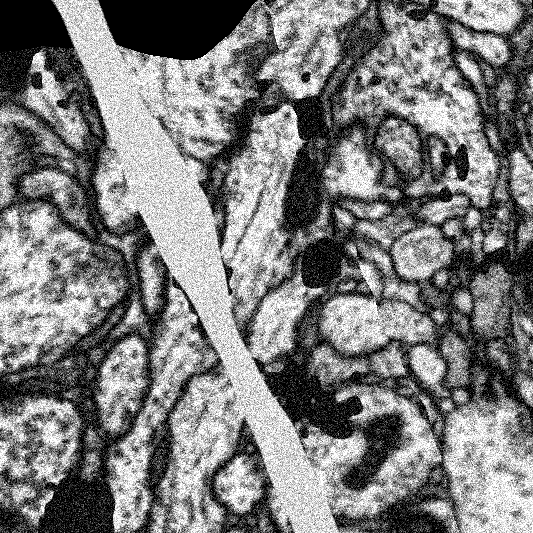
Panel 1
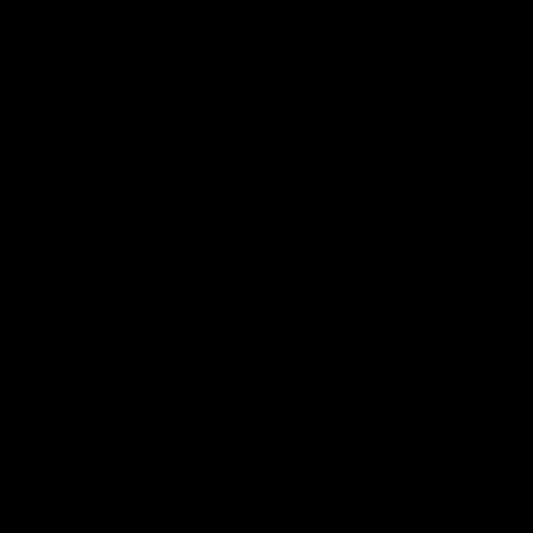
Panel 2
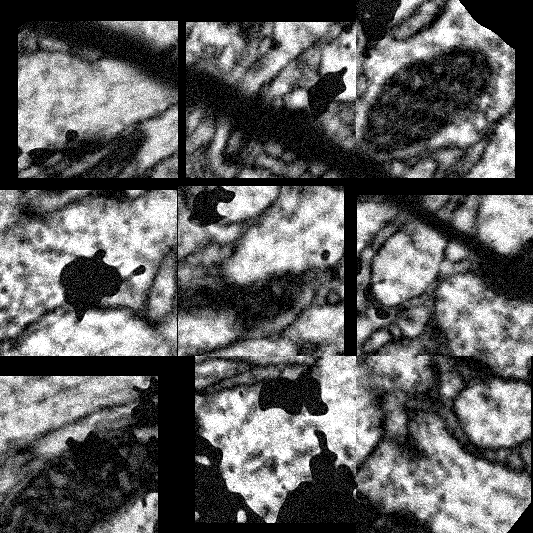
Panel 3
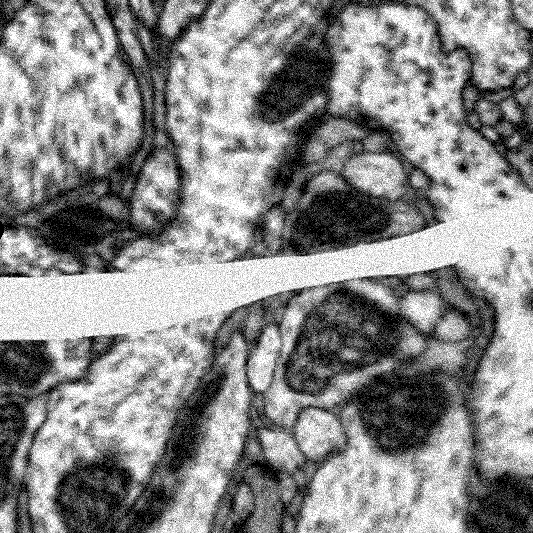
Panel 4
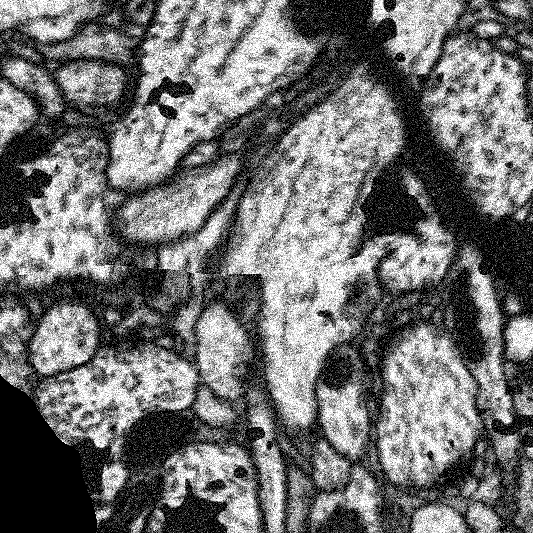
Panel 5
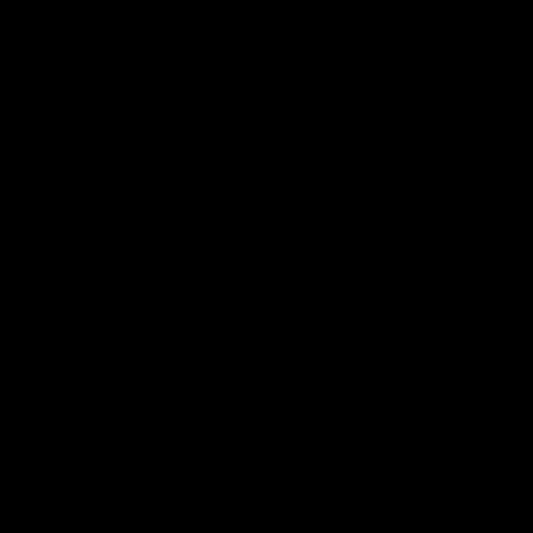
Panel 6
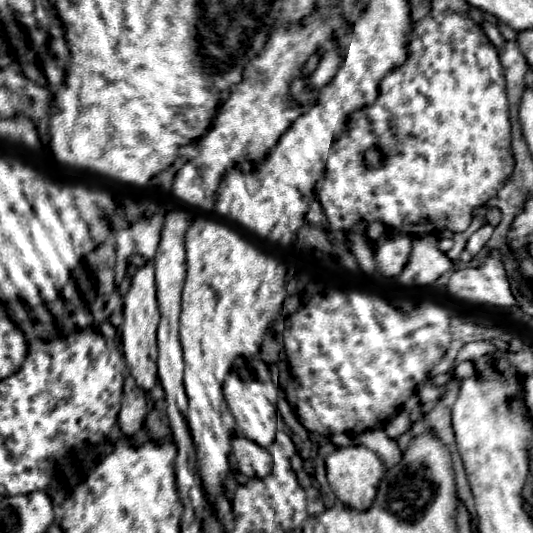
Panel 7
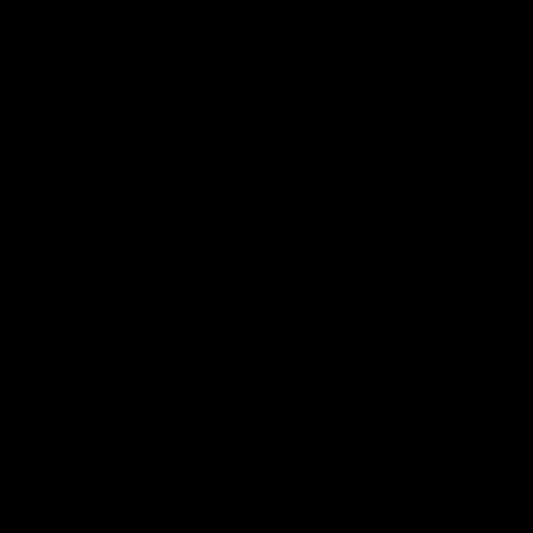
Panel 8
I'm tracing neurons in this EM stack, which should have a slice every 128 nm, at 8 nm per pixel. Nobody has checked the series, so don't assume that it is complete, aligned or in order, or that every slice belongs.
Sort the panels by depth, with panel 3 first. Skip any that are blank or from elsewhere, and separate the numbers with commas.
3, 5, 7, 1, 4

